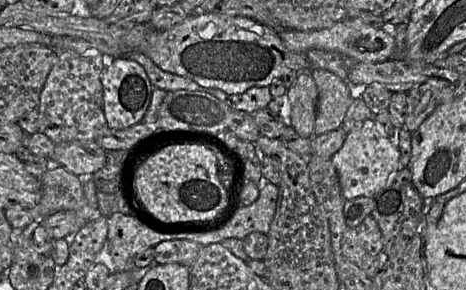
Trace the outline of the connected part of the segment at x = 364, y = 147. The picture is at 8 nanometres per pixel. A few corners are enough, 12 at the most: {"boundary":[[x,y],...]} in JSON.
{"boundary":[[377,120],[347,132],[331,157],[346,200],[375,197],[400,169]]}

